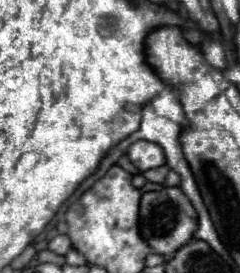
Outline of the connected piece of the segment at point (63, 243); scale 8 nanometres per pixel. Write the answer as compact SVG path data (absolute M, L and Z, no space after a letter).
M56 235L56 237L48 243L48 249L54 251L54 253L58 253L58 255L66 255L66 251L68 251L70 247L72 247L72 245L70 245L70 239L68 239L66 235Z

